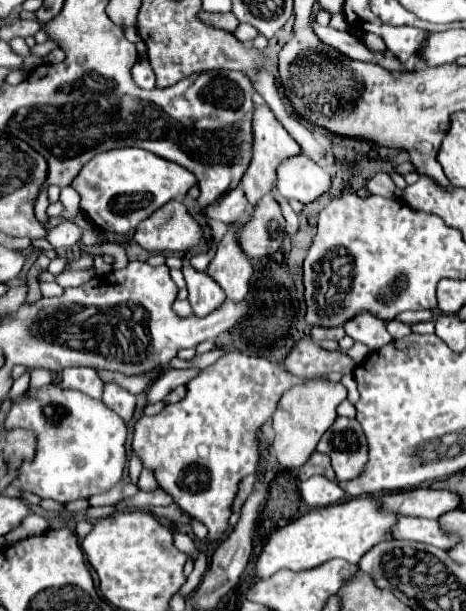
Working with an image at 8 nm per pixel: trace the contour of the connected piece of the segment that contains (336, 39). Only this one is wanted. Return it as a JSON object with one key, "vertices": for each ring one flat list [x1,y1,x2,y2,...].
{"vertices":[[314,24,314,32,322,42,326,42,328,46,338,48,342,54,346,54,354,60,382,64,382,60,386,58,386,54,372,54,372,50,368,50,368,46,364,46,364,40,358,38,356,34,348,32,348,30,336,30,332,26]]}

